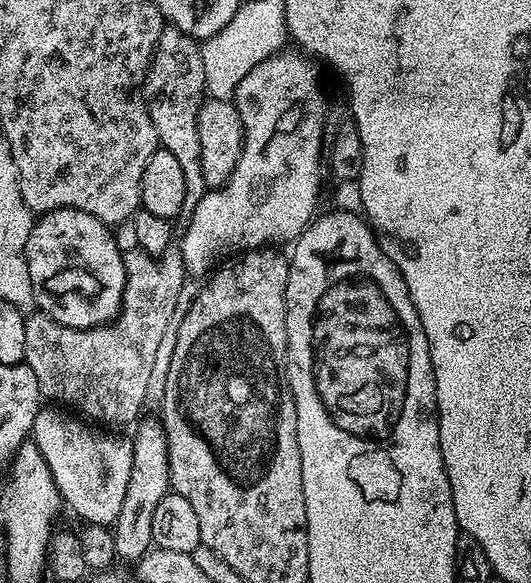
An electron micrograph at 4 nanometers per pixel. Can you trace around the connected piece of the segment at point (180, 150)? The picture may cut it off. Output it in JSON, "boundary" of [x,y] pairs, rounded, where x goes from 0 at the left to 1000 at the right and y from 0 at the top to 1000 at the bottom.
{"boundary":[[[311,46],[286,93],[267,156],[301,252],[320,257],[343,285],[350,305],[350,345],[367,353],[388,328],[380,305],[380,250],[373,247],[373,199],[388,170],[388,113],[380,113],[377,75],[343,51]]]}

